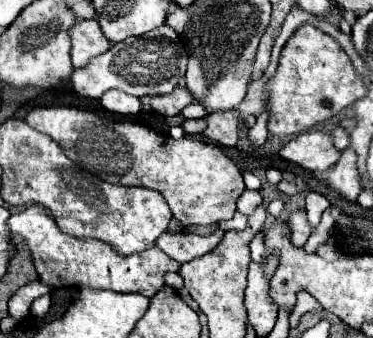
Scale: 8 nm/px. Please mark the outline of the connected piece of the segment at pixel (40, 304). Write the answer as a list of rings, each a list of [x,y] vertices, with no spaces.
[[[43,295],[43,297],[35,299],[35,303],[31,305],[31,313],[33,313],[35,317],[43,317],[43,315],[47,313],[49,305],[51,305],[51,297],[49,297],[49,295]]]

